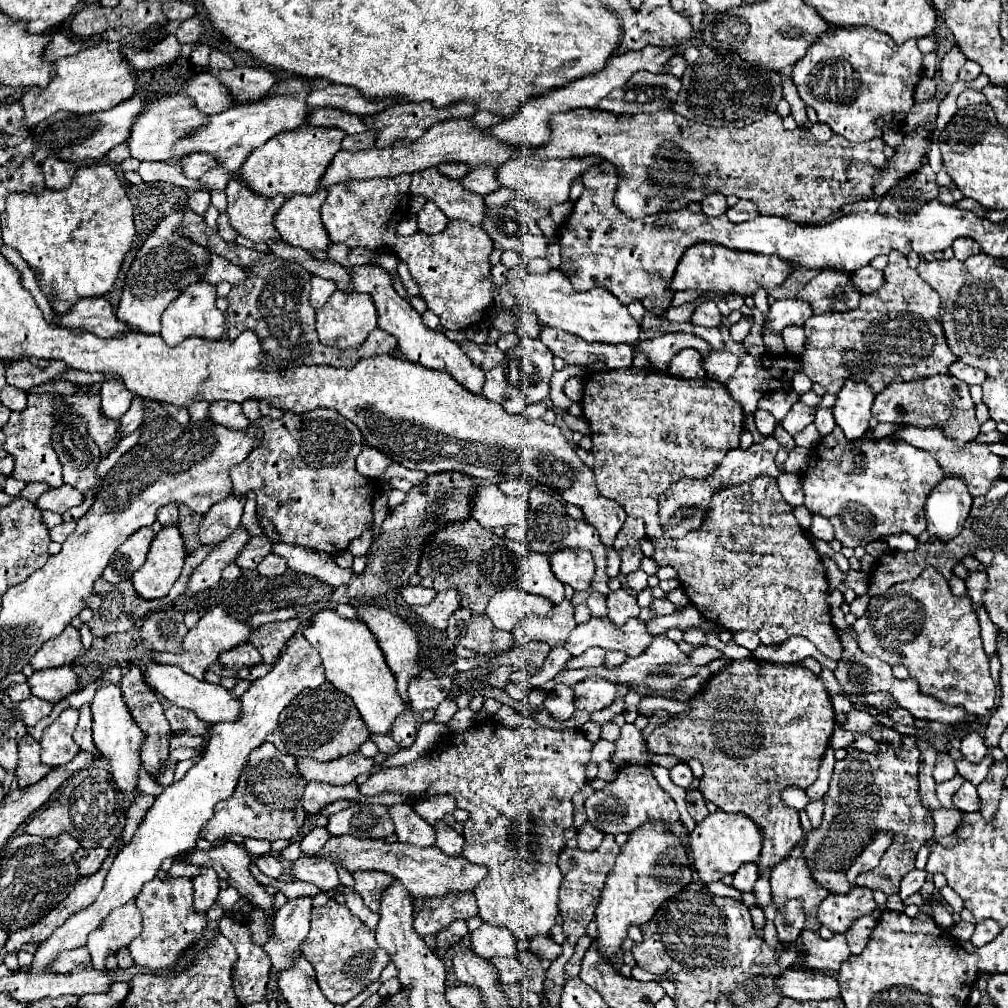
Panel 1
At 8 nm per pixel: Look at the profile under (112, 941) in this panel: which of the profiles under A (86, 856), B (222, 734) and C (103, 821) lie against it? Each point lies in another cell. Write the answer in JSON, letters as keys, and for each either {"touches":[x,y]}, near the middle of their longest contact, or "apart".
{"A":"apart","B":{"touches":[105,917]},"C":"apart"}

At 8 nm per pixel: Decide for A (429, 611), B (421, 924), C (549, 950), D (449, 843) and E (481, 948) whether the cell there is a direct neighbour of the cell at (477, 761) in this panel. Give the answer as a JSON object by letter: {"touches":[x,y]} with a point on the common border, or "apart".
{"A":"apart","B":{"touches":[475,901]},"C":{"touches":[538,936]},"D":{"touches":[463,845]},"E":{"touches":[502,926]}}

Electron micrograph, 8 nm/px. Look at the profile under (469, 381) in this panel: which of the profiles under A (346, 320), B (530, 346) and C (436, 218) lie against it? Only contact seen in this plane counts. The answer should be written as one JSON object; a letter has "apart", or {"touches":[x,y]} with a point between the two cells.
{"A":{"touches":[372,303]},"B":{"touches":[483,382]},"C":"apart"}

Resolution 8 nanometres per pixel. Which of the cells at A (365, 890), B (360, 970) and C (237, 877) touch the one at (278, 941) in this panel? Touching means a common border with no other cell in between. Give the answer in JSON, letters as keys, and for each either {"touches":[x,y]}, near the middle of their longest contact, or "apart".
{"A":"apart","B":{"touches":[308,931]},"C":{"touches":[273,923]}}

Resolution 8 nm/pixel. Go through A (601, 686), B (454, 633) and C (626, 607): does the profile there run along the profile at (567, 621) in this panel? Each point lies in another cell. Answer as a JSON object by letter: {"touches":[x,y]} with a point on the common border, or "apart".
{"A":"apart","B":{"touches":[512,639]},"C":"apart"}

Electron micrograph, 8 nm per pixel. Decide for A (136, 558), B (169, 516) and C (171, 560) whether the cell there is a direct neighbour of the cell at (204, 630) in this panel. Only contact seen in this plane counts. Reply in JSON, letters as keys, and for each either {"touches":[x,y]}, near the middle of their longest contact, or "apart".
{"A":"apart","B":"apart","C":"apart"}

